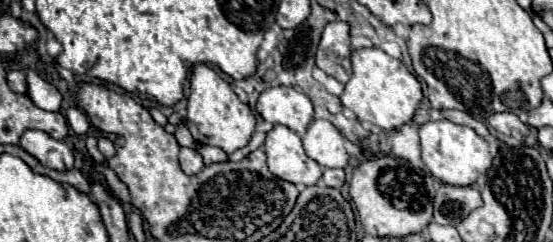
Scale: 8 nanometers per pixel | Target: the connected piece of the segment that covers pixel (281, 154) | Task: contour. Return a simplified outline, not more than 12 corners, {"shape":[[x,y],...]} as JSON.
{"shape":[[283,125],[267,133],[269,171],[293,185],[317,185],[321,167]]}

